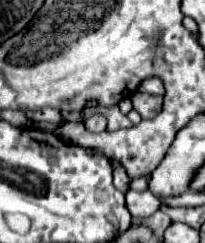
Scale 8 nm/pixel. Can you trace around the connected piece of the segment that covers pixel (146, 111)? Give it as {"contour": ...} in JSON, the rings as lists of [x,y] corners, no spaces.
{"contour":[[[134,93],[132,97],[134,109],[140,113],[142,119],[152,119],[162,111],[163,96],[161,95],[146,95],[146,93]]]}

